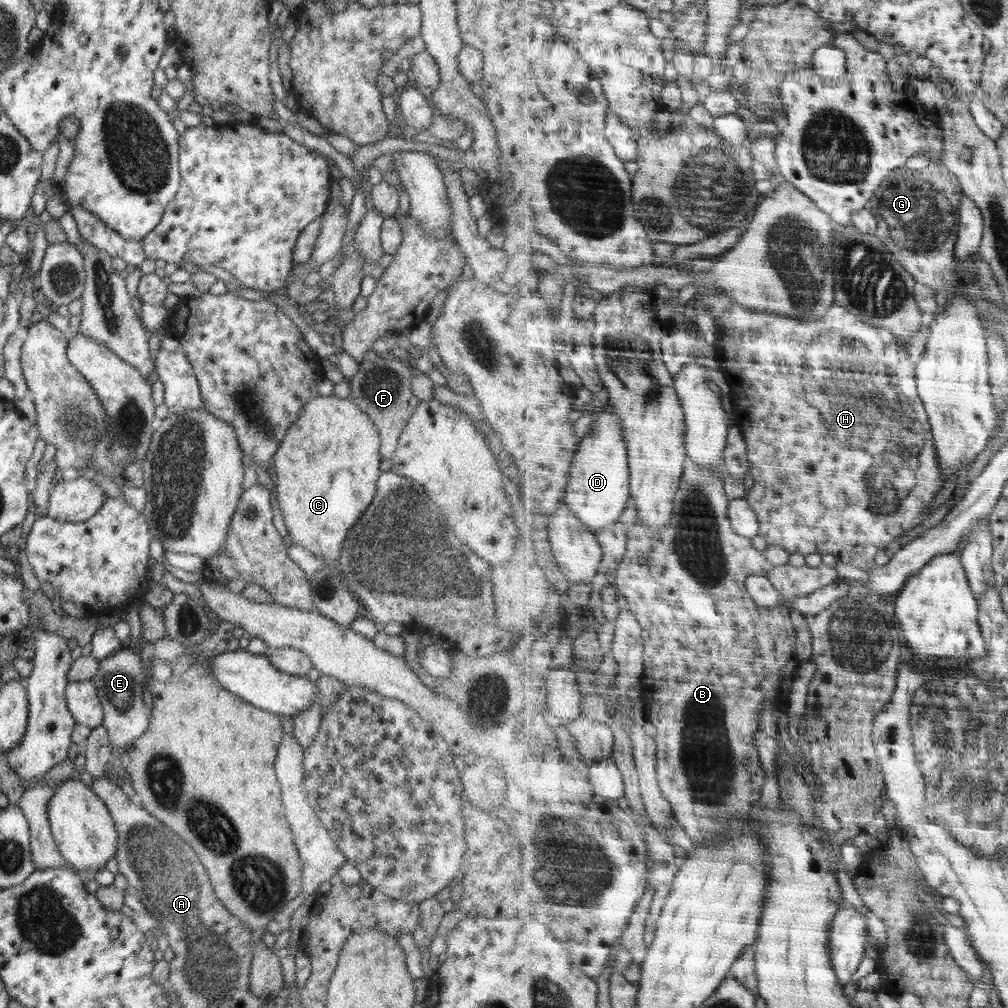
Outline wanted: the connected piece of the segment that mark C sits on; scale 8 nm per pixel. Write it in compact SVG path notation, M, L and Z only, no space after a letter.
M318 395L304 404L298 418L274 456L279 508L293 544L313 552L326 562L336 564L345 538L358 527L358 518L374 500L381 473L381 439L369 416L350 398Z

